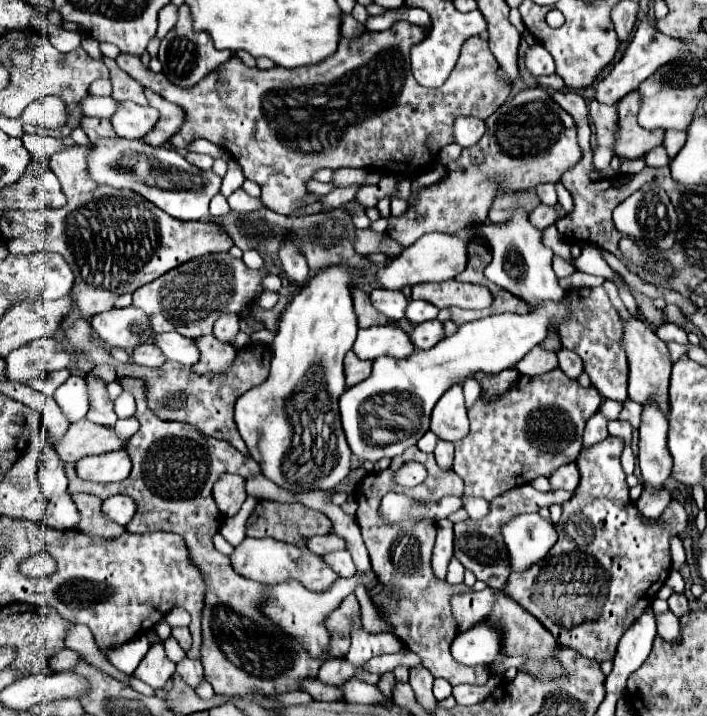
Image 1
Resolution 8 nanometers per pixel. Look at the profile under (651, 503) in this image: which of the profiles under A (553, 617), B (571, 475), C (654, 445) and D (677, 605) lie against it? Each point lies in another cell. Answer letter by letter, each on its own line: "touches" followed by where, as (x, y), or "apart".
A: touches (662, 511)
B: apart
C: touches (652, 486)
D: apart

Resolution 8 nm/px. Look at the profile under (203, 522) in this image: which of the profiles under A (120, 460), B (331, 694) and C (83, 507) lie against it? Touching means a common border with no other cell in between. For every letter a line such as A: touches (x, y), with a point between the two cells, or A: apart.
A: touches (106, 482)
B: touches (306, 678)
C: touches (88, 493)

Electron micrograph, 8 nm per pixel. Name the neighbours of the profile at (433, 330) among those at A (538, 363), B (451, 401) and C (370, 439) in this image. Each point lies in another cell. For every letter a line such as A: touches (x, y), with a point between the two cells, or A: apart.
A: apart
B: apart
C: touches (432, 347)

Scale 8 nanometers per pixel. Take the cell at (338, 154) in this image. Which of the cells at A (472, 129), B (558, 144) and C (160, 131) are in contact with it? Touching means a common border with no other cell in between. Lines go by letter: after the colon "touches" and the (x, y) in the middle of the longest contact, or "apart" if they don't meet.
A: touches (464, 116)
B: touches (495, 110)
C: touches (173, 103)

